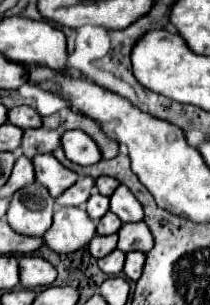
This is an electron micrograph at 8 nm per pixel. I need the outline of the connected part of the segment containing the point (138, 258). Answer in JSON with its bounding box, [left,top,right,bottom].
[125,252,145,282]

